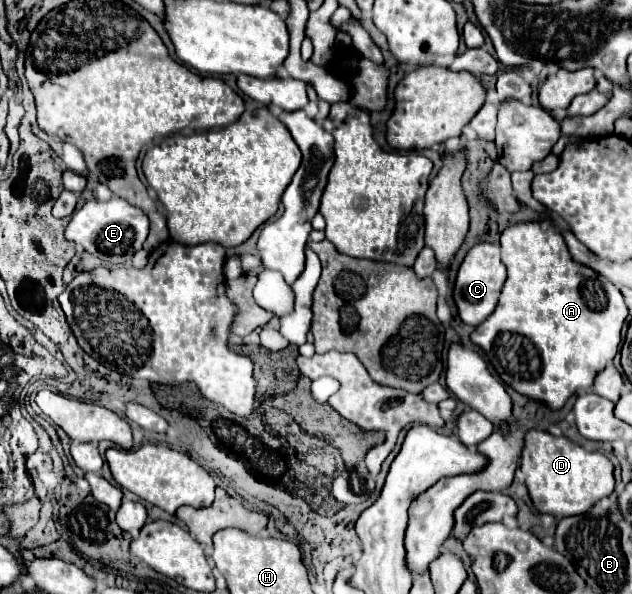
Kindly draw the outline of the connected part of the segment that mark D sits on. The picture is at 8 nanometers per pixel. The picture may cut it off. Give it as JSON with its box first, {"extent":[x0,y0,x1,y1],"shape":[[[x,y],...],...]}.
{"extent":[520,430,614,518],"shape":[[[542,430],[526,432],[520,468],[526,474],[526,486],[534,508],[556,518],[584,514],[590,506],[594,506],[600,498],[612,494],[614,490],[614,468],[602,452],[588,452],[566,436],[556,438]]]}

